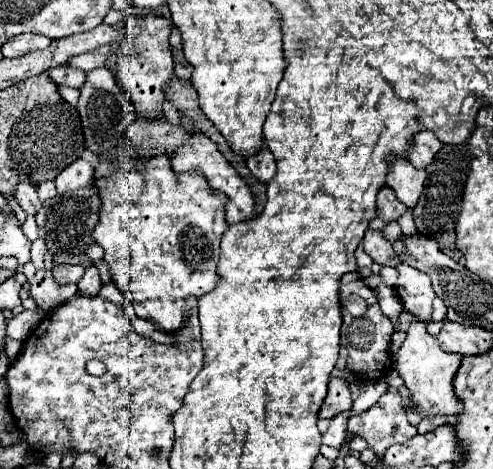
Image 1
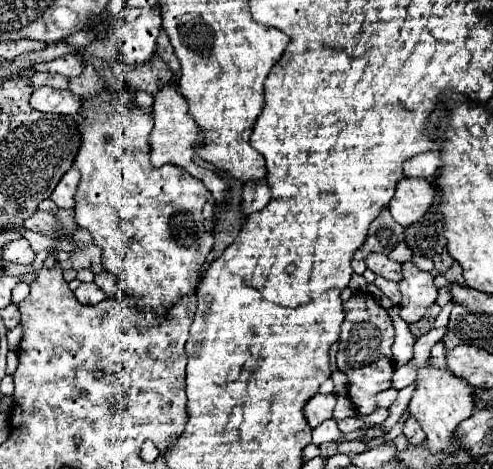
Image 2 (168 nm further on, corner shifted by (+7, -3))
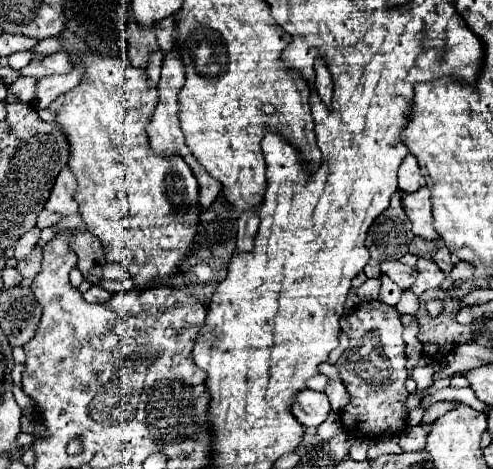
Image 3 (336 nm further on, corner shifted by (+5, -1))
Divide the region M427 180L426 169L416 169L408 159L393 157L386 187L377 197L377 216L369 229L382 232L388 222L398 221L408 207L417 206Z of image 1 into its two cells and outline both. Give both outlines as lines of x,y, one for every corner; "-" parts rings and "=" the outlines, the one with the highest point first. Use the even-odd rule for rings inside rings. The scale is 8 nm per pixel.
393,157
387,174
389,188
396,194
401,204
414,208
417,206
427,180
426,169
416,169
408,159
=
386,185
383,190
380,190
377,197
377,216
371,220
369,229
382,232
388,222
398,221
402,214
406,214
407,210
408,207
401,204
396,198
396,194
393,194
392,188

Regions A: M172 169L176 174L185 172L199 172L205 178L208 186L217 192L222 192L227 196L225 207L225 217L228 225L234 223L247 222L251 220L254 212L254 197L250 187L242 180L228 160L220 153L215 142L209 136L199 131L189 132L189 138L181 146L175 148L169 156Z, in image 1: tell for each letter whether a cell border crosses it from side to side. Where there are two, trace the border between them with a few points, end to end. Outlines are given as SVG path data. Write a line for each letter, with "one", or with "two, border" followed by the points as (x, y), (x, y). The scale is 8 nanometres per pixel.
A: one

